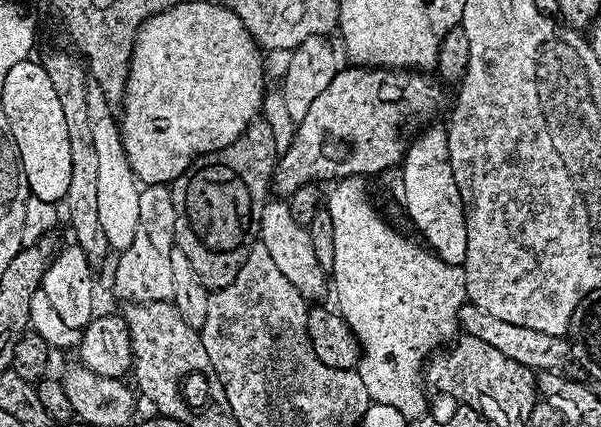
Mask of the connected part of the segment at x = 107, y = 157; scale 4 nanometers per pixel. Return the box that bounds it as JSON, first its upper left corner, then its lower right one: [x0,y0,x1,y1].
[87,85,141,253]

